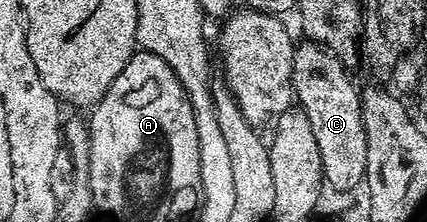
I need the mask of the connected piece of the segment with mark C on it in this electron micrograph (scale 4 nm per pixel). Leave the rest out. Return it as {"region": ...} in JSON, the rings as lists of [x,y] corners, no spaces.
{"region":[[[309,41],[296,45],[295,63],[291,65],[293,94],[298,109],[309,120],[313,140],[317,140],[319,162],[323,165],[323,182],[335,190],[362,187],[367,177],[363,104],[360,91],[357,86],[355,90],[350,76],[348,68],[322,46]]]}

